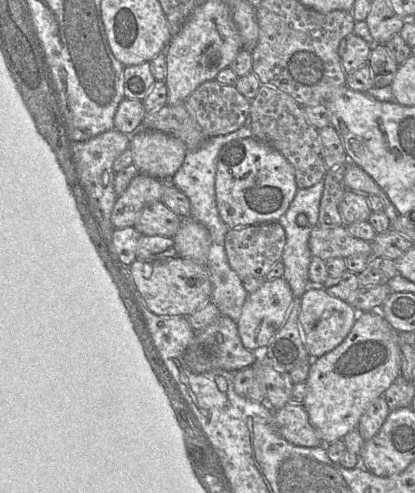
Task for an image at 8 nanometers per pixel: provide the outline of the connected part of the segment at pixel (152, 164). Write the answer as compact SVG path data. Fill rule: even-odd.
M147 128L131 136L130 148L139 172L161 180L171 180L188 152L180 139Z

